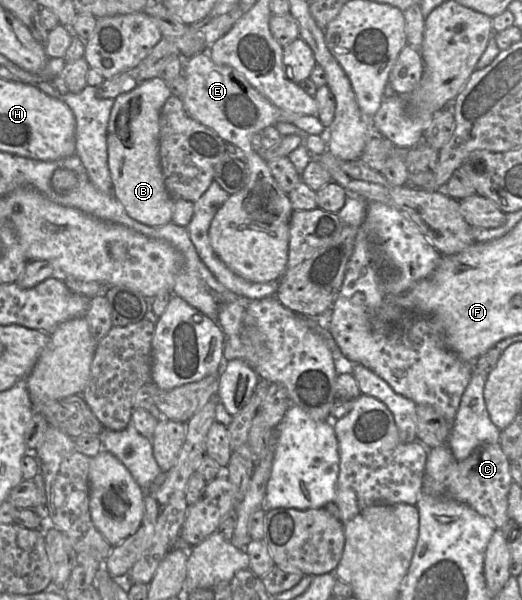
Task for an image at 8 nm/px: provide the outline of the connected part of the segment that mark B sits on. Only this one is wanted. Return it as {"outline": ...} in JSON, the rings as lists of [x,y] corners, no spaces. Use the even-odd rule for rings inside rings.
{"outline":[[[154,77],[132,91],[115,98],[107,128],[108,165],[112,179],[112,194],[134,220],[151,227],[160,227],[172,222],[174,199],[164,184],[160,164],[159,135],[160,113],[171,91],[165,81]]]}

